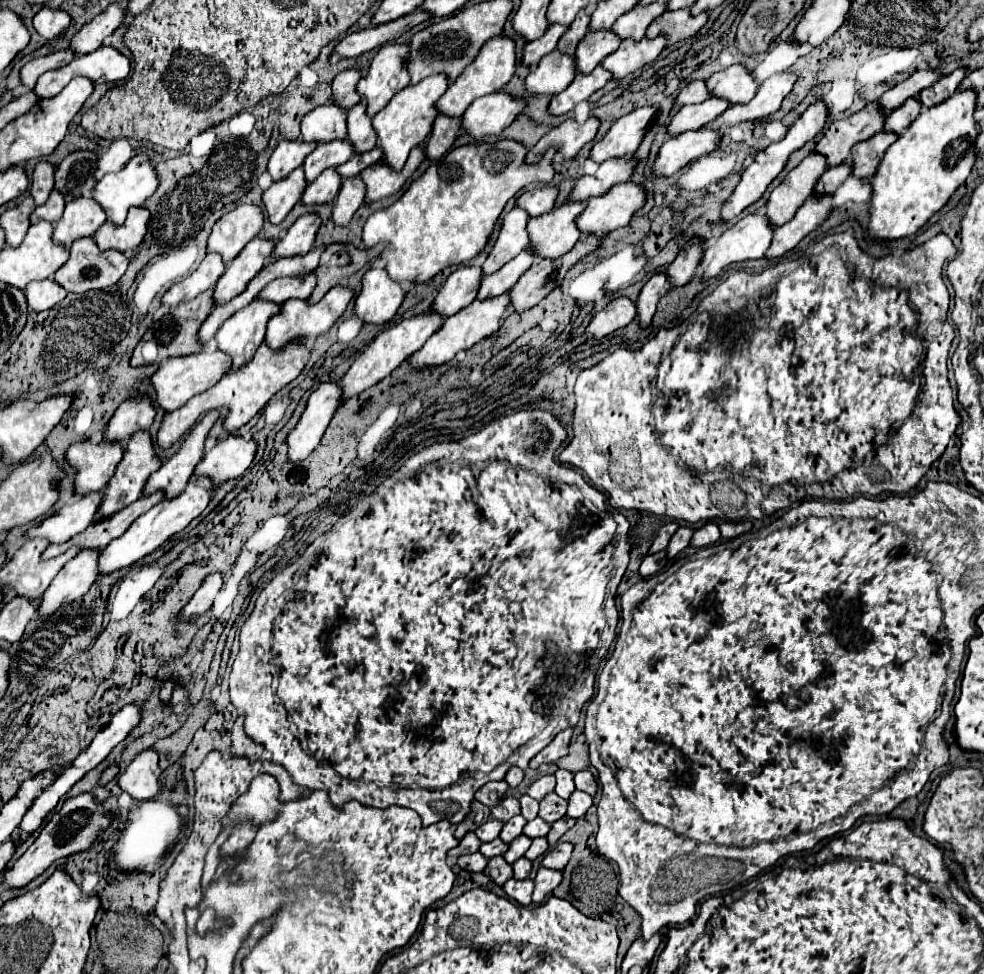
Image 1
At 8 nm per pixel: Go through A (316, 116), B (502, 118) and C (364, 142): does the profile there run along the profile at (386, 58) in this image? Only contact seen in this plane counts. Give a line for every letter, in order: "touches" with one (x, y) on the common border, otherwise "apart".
A: apart
B: apart
C: touches (367, 108)

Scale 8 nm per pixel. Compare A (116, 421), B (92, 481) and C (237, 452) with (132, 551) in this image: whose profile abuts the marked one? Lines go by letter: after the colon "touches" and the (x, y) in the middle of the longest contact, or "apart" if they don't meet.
A: apart
B: apart
C: touches (205, 475)

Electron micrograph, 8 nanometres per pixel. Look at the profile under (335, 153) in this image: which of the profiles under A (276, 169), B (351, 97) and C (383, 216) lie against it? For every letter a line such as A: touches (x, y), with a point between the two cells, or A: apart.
A: touches (308, 154)
B: apart
C: apart

